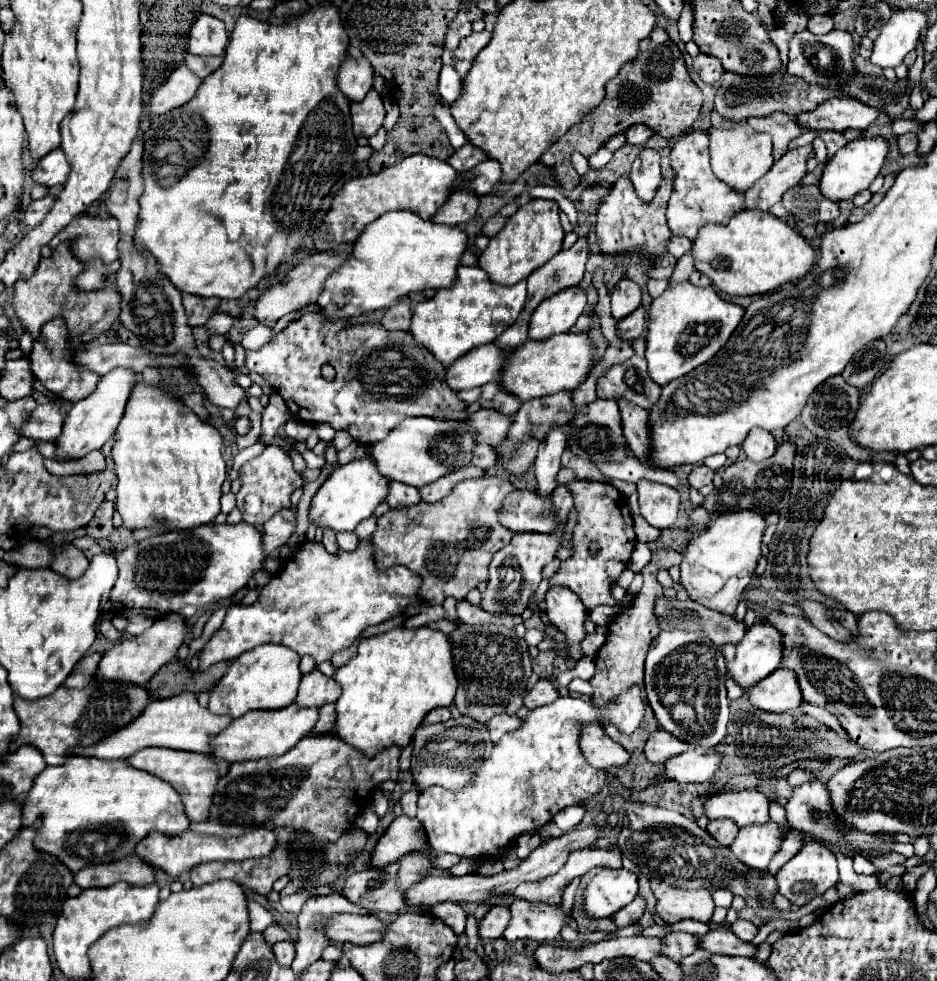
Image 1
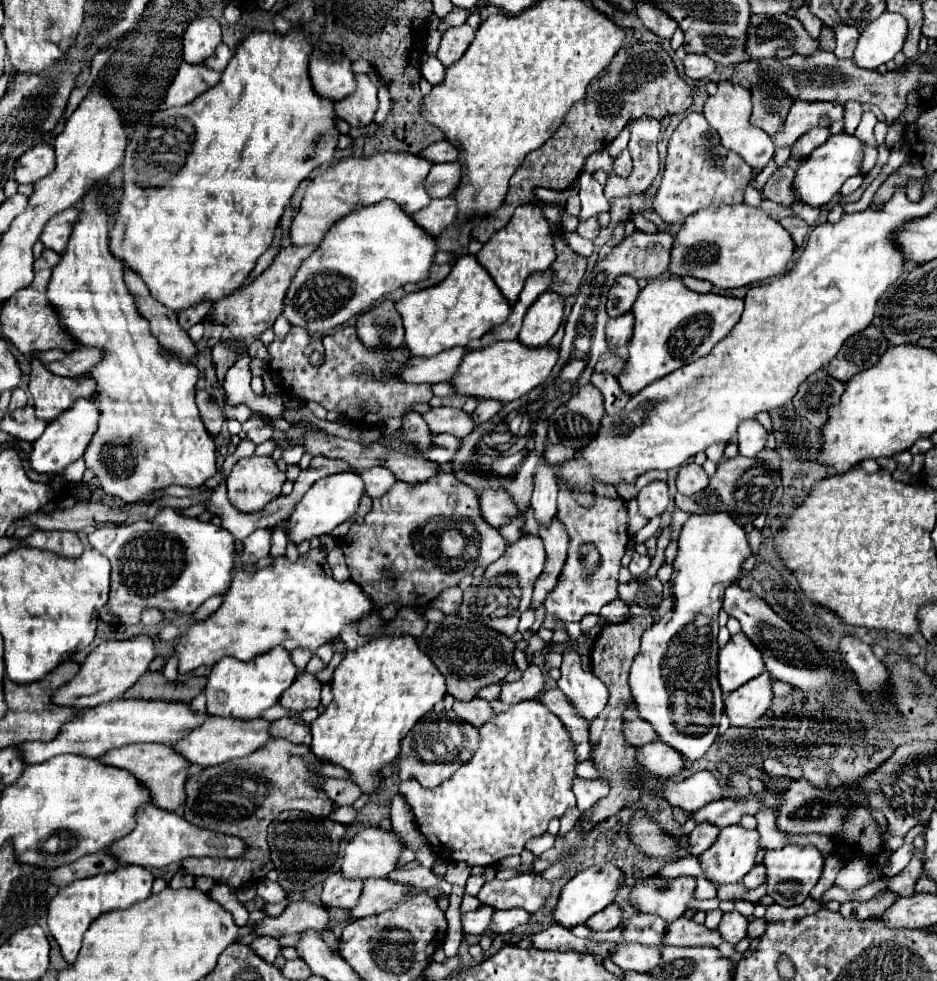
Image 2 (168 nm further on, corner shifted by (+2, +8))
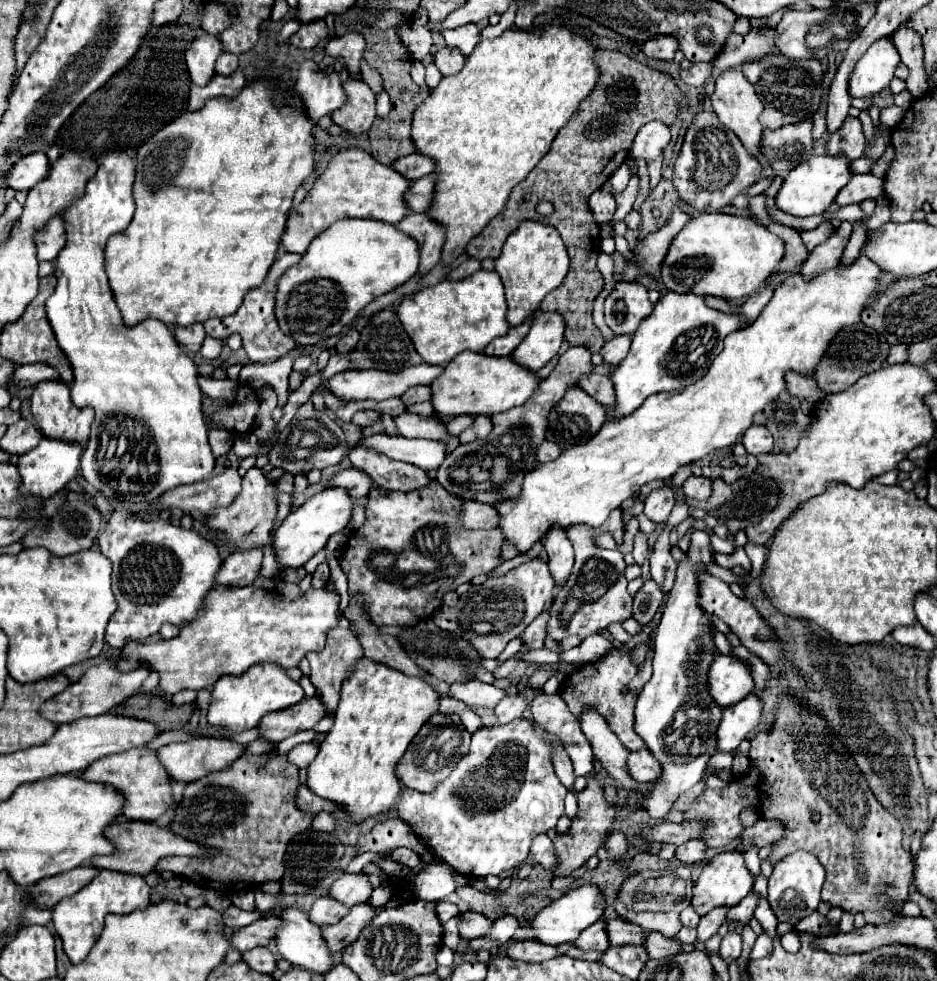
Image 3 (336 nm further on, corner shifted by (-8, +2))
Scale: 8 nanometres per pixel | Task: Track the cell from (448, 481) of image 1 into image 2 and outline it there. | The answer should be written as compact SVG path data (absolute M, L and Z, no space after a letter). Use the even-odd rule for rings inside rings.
M388 451L386 459L382 461L382 467L386 467L388 471L392 471L392 475L398 481L404 483L422 483L426 479L430 479L434 473L438 473L438 465L424 461L424 459L416 459L398 451Z

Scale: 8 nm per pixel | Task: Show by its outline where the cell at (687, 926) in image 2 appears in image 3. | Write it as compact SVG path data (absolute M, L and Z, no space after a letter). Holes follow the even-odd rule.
M648 933L644 947L652 959L668 959L682 953L682 943L674 937L664 937L662 933Z

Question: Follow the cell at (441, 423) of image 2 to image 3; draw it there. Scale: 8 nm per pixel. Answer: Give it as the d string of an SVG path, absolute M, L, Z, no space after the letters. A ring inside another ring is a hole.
M402 413L394 417L396 427L402 437L422 437L422 439L432 439L432 441L442 441L450 439L452 435L448 433L446 421L438 419L436 415L414 415L414 413Z

